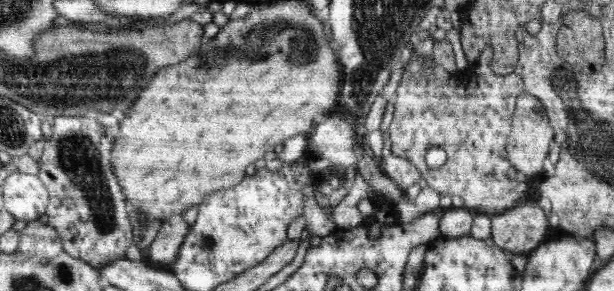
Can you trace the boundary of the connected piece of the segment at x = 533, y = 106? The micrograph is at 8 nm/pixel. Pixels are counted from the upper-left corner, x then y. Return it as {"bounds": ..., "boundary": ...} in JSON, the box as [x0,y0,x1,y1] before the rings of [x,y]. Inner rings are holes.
{"bounds":[506,93,555,177],"boundary":[[[520,93],[516,97],[516,108],[512,116],[511,132],[506,144],[506,154],[510,163],[528,177],[543,170],[543,162],[549,155],[551,142],[555,136],[554,128],[546,115],[542,102],[532,94]]]}

